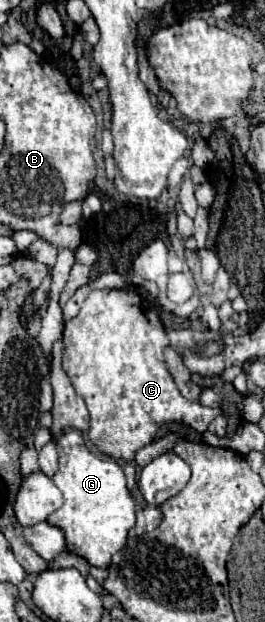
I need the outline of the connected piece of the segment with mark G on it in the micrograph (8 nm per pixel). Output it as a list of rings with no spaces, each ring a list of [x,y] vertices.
[[[66,431],[66,433],[62,433],[62,437],[56,439],[56,451],[58,451],[60,469],[54,475],[54,485],[62,491],[64,505],[48,517],[48,523],[64,529],[66,541],[68,541],[72,553],[84,557],[90,565],[106,569],[110,565],[112,555],[118,553],[126,545],[128,531],[136,525],[136,499],[130,493],[130,489],[126,487],[124,471],[116,463],[116,459],[112,459],[108,455],[92,453],[86,447],[86,441],[84,441],[80,431]]]

